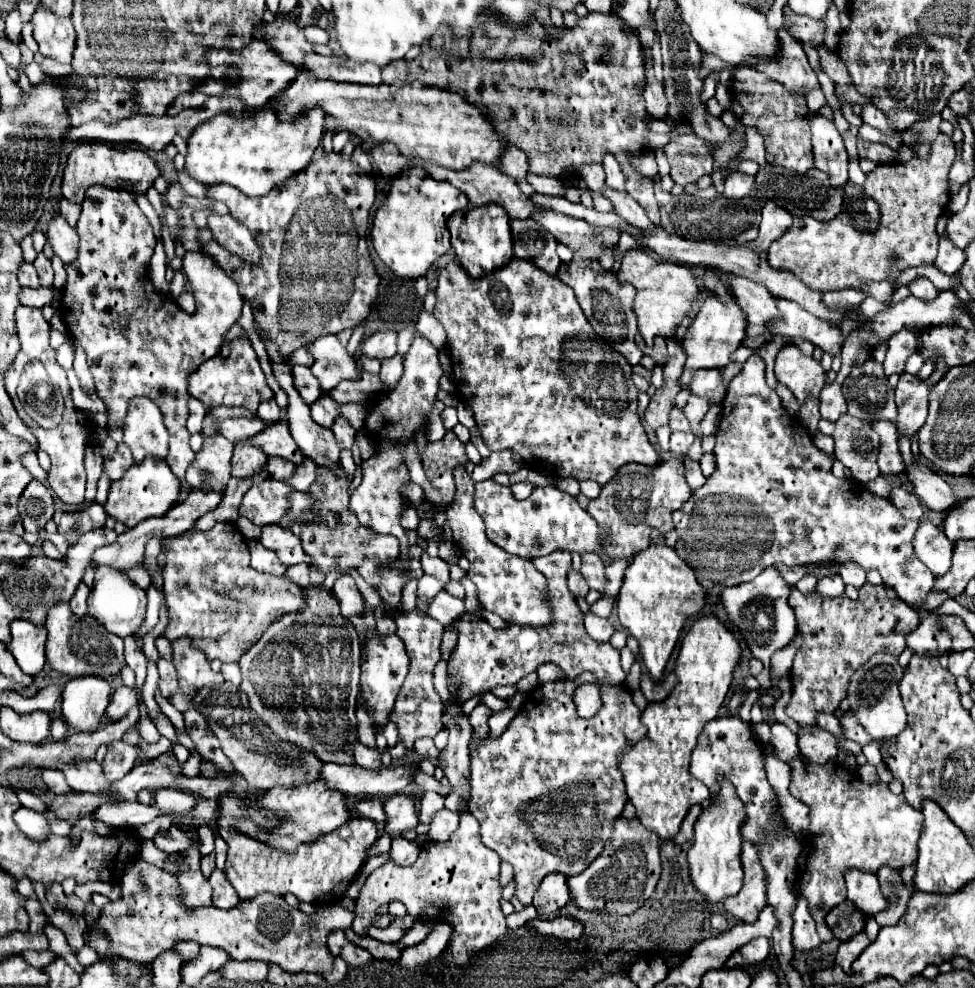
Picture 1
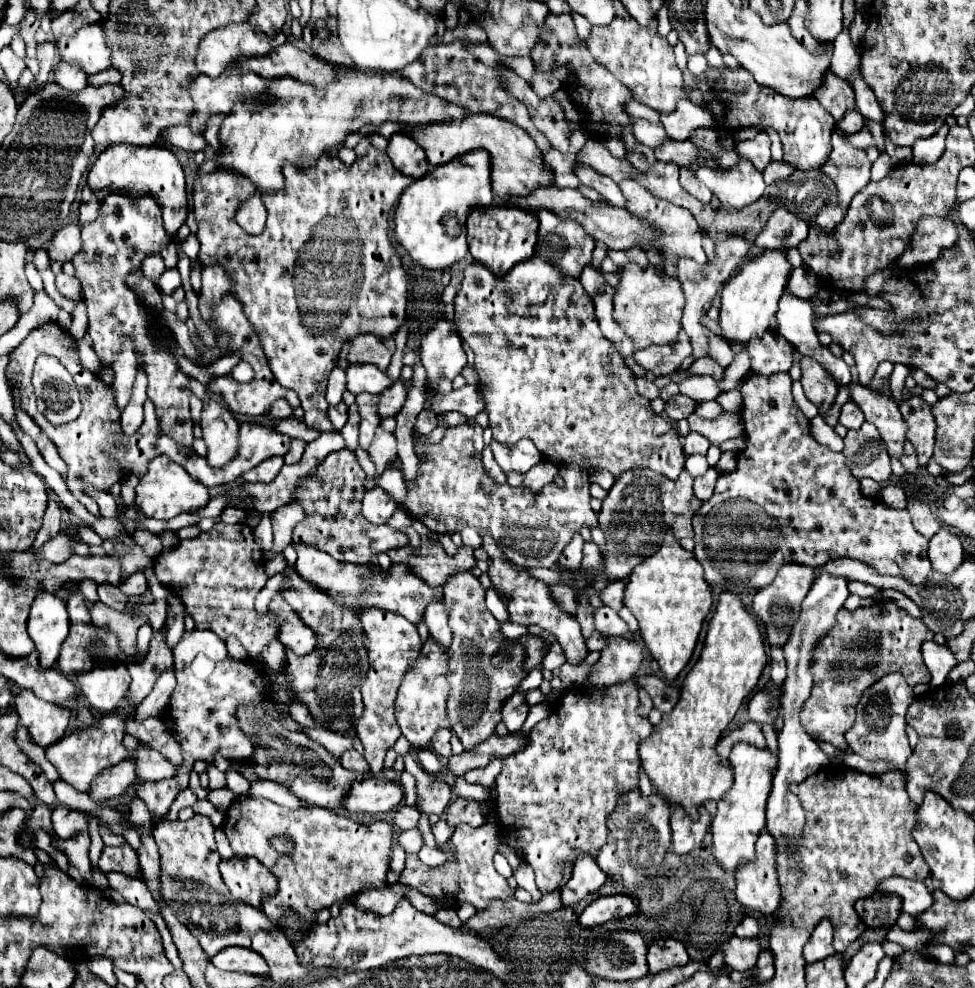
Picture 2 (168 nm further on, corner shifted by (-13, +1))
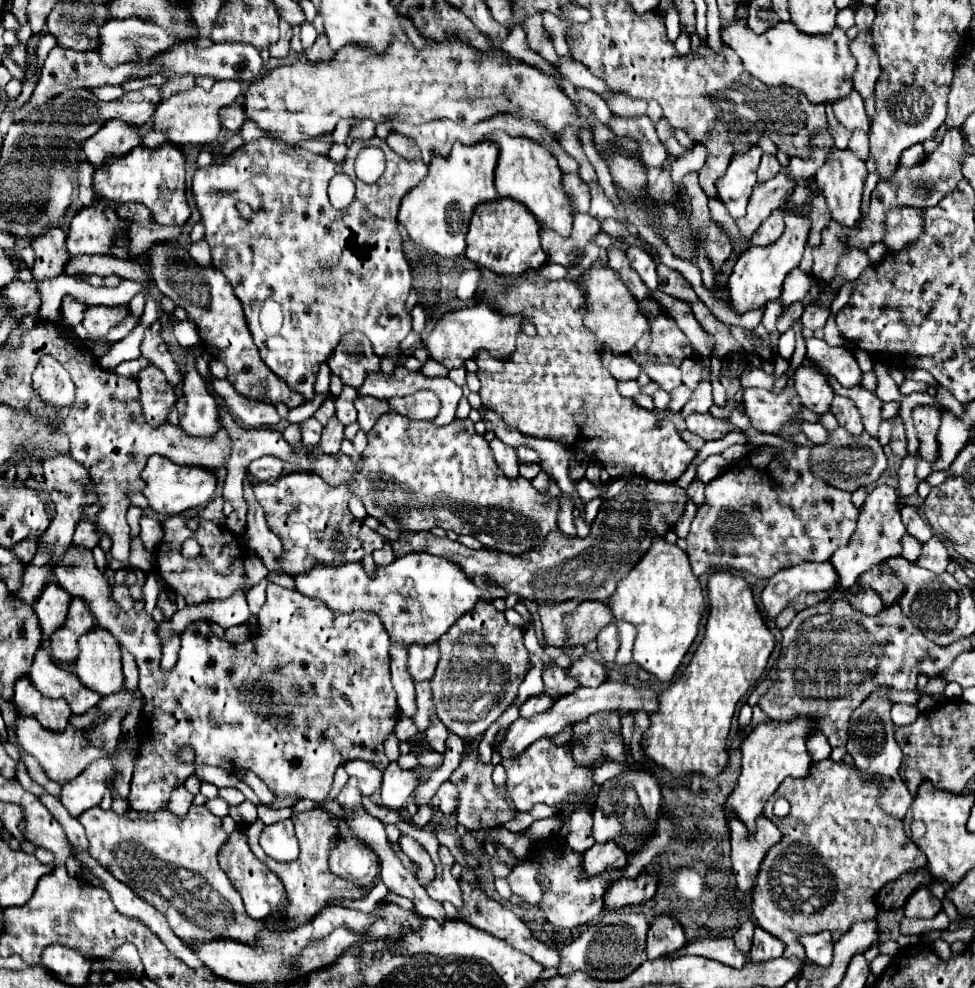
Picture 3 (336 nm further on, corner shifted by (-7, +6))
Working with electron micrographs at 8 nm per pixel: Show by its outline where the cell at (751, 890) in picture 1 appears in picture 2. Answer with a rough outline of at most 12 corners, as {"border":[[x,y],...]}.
{"border":[[765,829],[757,859],[739,867],[737,901],[773,915],[781,901],[775,841]]}

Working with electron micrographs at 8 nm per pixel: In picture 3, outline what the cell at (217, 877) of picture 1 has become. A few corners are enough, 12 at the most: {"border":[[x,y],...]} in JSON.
{"border":[[237,828],[219,866],[253,920],[283,916],[283,884]]}

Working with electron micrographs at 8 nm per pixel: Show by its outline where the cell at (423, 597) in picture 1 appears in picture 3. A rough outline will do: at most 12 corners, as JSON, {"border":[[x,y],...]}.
{"border":[[439,646],[409,652],[407,670],[413,682],[431,680]]}

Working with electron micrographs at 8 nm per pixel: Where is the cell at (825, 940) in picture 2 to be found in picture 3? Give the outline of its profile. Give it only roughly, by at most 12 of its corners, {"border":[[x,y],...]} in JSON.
{"border":[[829,932],[801,936],[807,960],[831,964],[833,940]]}

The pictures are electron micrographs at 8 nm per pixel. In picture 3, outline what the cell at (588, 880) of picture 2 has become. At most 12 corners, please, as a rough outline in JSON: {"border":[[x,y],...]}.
{"border":[[595,844],[583,854],[583,872],[597,876],[627,864],[619,844]]}

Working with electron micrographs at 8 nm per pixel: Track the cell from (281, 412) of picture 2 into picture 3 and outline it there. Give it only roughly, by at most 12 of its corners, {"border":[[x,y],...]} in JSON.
{"border":[[213,380],[229,412],[245,428],[275,426],[273,404],[239,396],[227,380]]}

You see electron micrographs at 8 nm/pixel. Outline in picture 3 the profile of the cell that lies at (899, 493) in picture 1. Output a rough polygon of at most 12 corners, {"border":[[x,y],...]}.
{"border":[[913,506],[901,508],[907,532],[919,542],[933,536],[931,526]]}

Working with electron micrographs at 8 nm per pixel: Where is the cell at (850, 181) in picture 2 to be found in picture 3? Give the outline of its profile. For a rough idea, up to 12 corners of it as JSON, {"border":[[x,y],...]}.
{"border":[[833,148],[817,170],[833,220],[855,226],[865,162]]}

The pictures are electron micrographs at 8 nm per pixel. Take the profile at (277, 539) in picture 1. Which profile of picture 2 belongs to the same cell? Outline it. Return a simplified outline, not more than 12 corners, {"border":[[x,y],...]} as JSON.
{"border":[[291,543],[297,573],[345,607],[377,607],[417,623],[443,595],[405,565],[337,561]]}

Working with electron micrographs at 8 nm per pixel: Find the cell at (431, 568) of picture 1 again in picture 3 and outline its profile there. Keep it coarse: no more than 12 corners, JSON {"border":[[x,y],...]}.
{"border":[[479,602],[439,640],[437,718],[465,740],[513,704],[523,628]]}

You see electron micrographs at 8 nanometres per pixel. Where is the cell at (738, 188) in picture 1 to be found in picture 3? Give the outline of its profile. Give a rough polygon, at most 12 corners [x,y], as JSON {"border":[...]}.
{"border":[[759,146],[731,160],[717,182],[733,218],[745,216],[757,184]]}

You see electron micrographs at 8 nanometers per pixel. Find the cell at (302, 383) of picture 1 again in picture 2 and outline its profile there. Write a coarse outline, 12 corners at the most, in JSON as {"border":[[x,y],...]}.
{"border":[[335,367],[327,381],[329,405],[341,403],[345,371]]}

